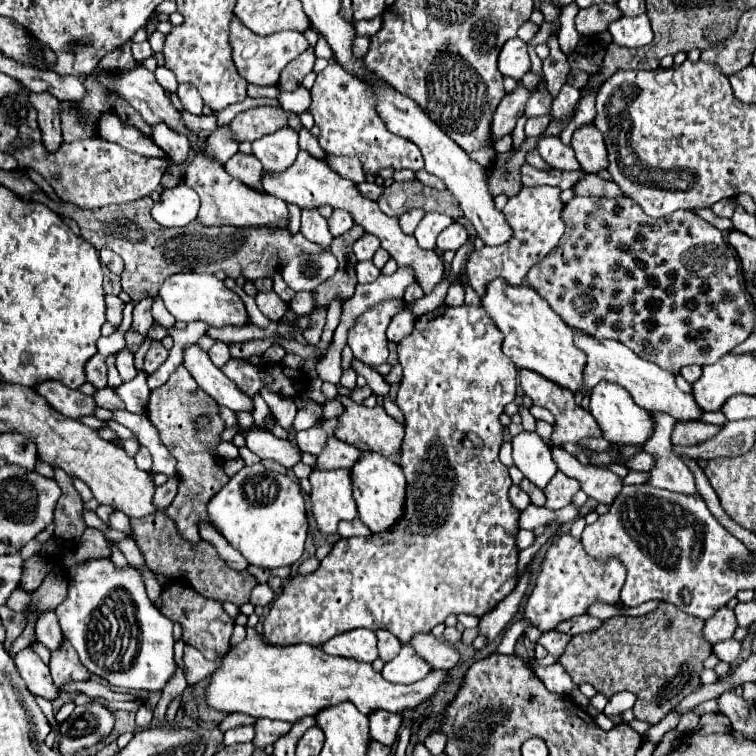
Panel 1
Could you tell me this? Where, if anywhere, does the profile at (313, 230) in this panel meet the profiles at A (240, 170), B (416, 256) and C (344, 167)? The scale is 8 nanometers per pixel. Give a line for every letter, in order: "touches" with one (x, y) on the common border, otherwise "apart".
A: apart
B: touches (310, 208)
C: apart

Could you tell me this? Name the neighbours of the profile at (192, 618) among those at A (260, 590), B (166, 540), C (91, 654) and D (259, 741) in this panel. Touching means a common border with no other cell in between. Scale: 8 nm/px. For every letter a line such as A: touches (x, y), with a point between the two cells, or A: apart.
A: apart
B: touches (198, 591)
C: touches (165, 615)
D: apart

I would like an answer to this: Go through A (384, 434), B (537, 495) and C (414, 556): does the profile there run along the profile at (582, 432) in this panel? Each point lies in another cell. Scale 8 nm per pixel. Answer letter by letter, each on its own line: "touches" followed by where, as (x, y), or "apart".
A: apart
B: apart
C: touches (518, 380)

